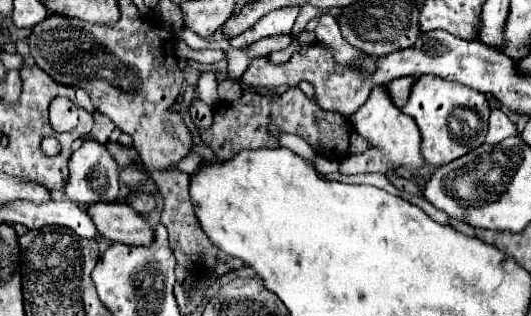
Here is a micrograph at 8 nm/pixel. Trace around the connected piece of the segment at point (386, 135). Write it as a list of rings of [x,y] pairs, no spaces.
[[[378,84],[372,88],[366,104],[352,114],[352,124],[356,132],[366,138],[374,148],[366,154],[356,154],[352,158],[346,158],[340,164],[340,174],[360,174],[360,172],[388,172],[392,166],[406,166],[410,170],[416,170],[424,164],[424,158],[420,154],[420,132],[416,122],[406,116],[396,104],[392,104],[392,98],[388,96],[388,90],[384,84]]]

